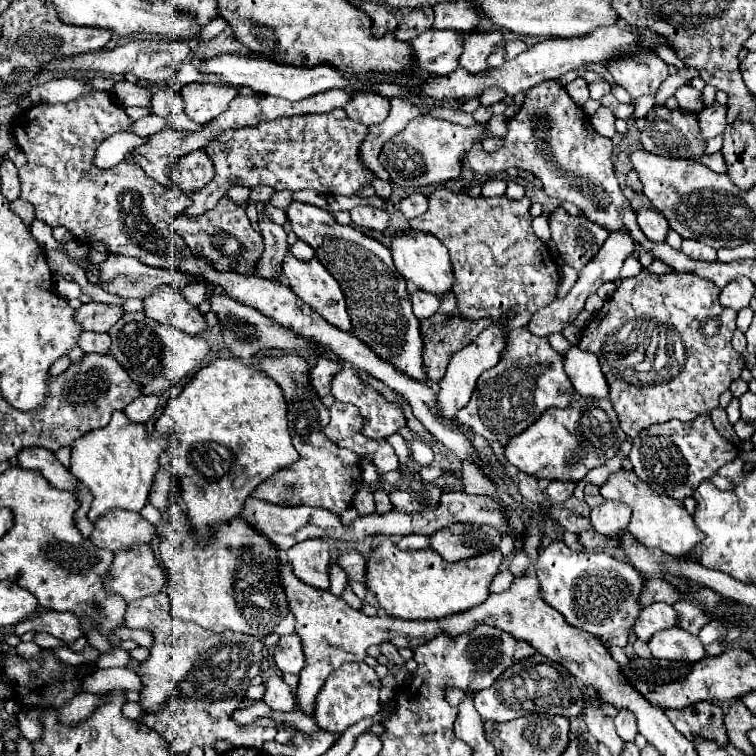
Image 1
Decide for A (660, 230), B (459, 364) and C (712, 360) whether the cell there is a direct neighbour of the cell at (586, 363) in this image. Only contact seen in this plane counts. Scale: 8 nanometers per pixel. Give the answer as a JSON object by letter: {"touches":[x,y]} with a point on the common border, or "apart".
{"A":"apart","B":"apart","C":{"touches":[600,367]}}

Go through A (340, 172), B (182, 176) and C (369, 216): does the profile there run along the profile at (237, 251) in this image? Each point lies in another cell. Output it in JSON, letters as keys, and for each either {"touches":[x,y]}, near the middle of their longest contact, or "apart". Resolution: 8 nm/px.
{"A":{"touches":[204,212]},"B":"apart","C":"apart"}

